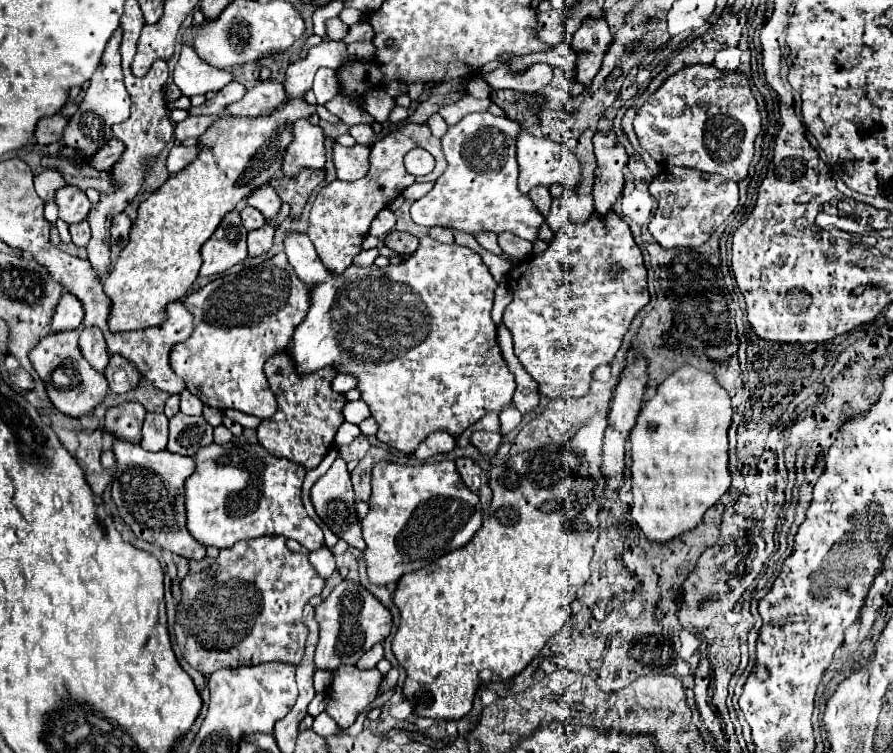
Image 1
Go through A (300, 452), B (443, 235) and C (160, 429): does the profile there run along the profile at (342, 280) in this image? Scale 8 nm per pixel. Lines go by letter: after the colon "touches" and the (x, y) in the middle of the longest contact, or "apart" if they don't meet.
A: touches (309, 372)
B: touches (439, 241)
C: apart

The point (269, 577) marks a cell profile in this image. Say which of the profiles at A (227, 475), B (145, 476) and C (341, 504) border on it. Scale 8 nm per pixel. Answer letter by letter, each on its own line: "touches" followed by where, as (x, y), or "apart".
A: touches (254, 538)
B: touches (197, 559)
C: apart

